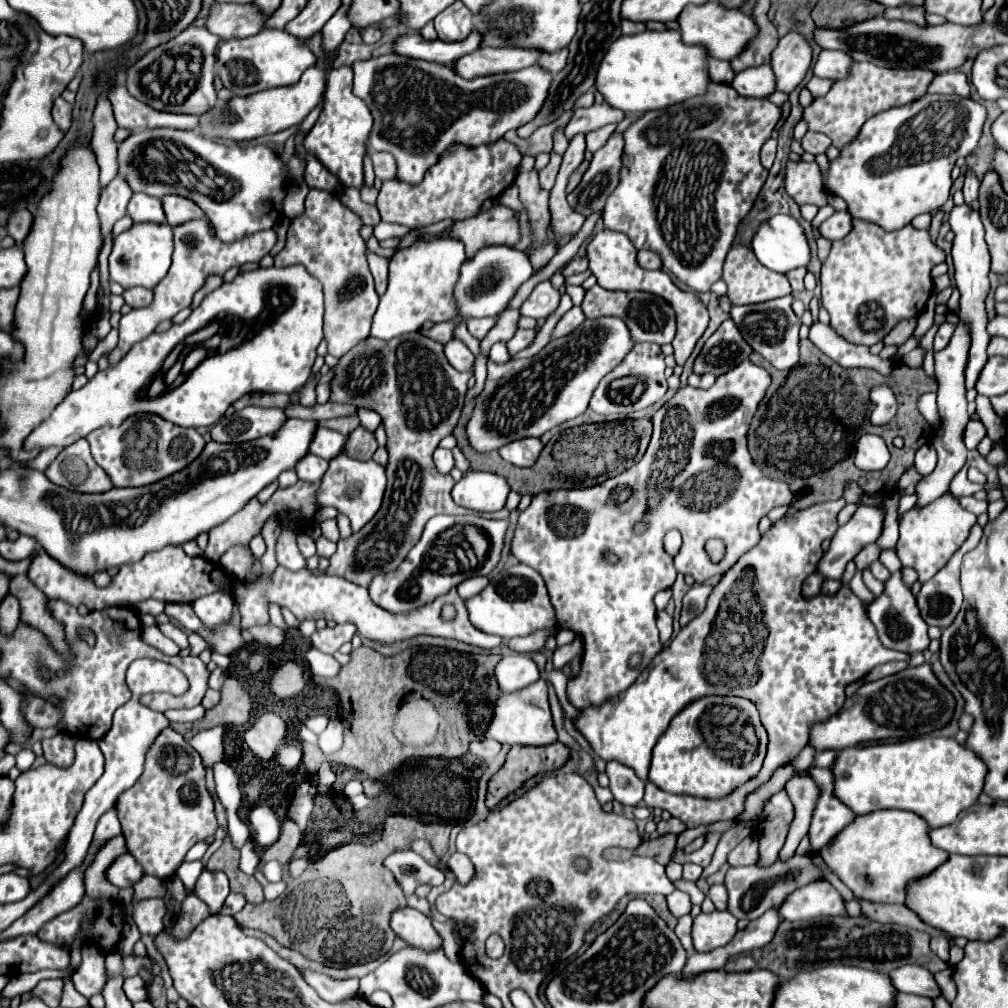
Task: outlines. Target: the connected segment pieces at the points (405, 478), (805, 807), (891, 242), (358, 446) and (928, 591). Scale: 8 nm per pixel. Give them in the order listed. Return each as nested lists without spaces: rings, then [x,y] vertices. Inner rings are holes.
[[[420,332],[396,336],[392,340],[378,340],[378,338],[364,338],[360,340],[348,354],[344,354],[338,364],[332,368],[334,376],[330,380],[330,402],[336,404],[352,404],[356,408],[366,408],[374,410],[382,416],[384,430],[388,436],[388,486],[384,494],[384,502],[380,506],[380,512],[364,530],[352,534],[346,540],[338,540],[338,550],[330,558],[330,566],[324,570],[324,574],[330,576],[340,576],[346,578],[348,582],[354,582],[358,586],[370,586],[374,576],[386,574],[390,570],[396,570],[406,554],[414,548],[414,544],[420,540],[422,530],[426,522],[432,516],[438,514],[468,514],[468,508],[458,506],[452,500],[452,486],[456,484],[450,474],[440,474],[432,462],[432,452],[438,448],[438,442],[452,434],[454,426],[460,420],[462,414],[462,404],[466,396],[466,382],[472,376],[472,372],[456,372],[452,366],[448,366],[448,360],[444,358],[444,346],[432,338],[422,336]]]
[[[798,774],[786,784],[786,792],[796,808],[796,816],[794,816],[792,826],[790,826],[786,844],[780,850],[780,858],[790,858],[796,852],[800,840],[808,834],[812,812],[816,808],[818,796],[820,796],[820,786],[810,776]]]
[[[854,220],[852,232],[832,244],[830,256],[822,264],[822,306],[830,314],[830,326],[838,336],[846,338],[852,344],[872,346],[882,342],[882,338],[896,324],[902,320],[912,320],[924,312],[926,302],[934,290],[930,270],[940,262],[944,262],[944,252],[930,240],[928,230],[918,230],[908,224],[896,232],[884,232],[872,222]]]
[[[362,426],[356,428],[350,436],[348,436],[348,442],[346,442],[346,456],[350,458],[356,458],[356,460],[370,460],[376,452],[378,444],[376,444],[376,438],[372,432],[364,430]]]
[[[976,522],[970,530],[970,536],[966,542],[954,552],[954,556],[948,560],[948,564],[926,584],[922,584],[916,602],[920,608],[920,614],[928,626],[946,628],[954,622],[956,614],[962,606],[962,590],[960,590],[960,562],[962,556],[976,548],[982,538],[982,526]]]

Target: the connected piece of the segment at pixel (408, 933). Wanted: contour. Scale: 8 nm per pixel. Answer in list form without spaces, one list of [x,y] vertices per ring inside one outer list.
[[[414,908],[396,910],[396,914],[392,914],[390,926],[408,946],[422,948],[426,952],[434,952],[442,948],[442,938],[432,926],[430,918]]]

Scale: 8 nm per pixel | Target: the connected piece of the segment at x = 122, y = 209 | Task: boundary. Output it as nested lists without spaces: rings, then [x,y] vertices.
[[[120,176],[116,180],[112,180],[106,188],[102,188],[100,202],[98,202],[102,238],[106,238],[112,232],[112,226],[116,220],[126,216],[126,206],[130,202],[130,196],[132,196],[132,190]]]

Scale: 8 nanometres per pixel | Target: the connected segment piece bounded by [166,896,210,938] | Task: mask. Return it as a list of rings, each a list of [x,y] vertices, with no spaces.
[[[186,896],[184,902],[182,902],[182,910],[178,914],[178,920],[172,928],[166,928],[168,932],[172,932],[174,936],[182,938],[186,934],[190,934],[198,922],[202,922],[204,918],[210,916],[210,910],[208,906],[204,906],[204,902],[196,896]]]

